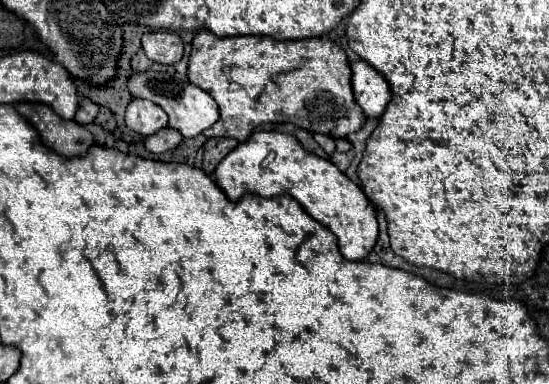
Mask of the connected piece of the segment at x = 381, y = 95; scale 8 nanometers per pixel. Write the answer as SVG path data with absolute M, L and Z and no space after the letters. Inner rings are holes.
M357 61L355 65L351 65L351 71L351 87L355 93L355 101L363 107L365 117L381 117L391 99L389 83L377 69L373 69L365 61Z

